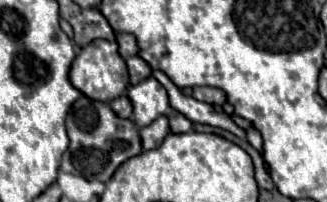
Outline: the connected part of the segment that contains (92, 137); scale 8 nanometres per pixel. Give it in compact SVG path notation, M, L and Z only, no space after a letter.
M79 98L67 114L69 148L61 158L61 172L83 176L87 180L107 182L113 172L129 158L143 152L139 132L131 120L121 120L105 102Z

